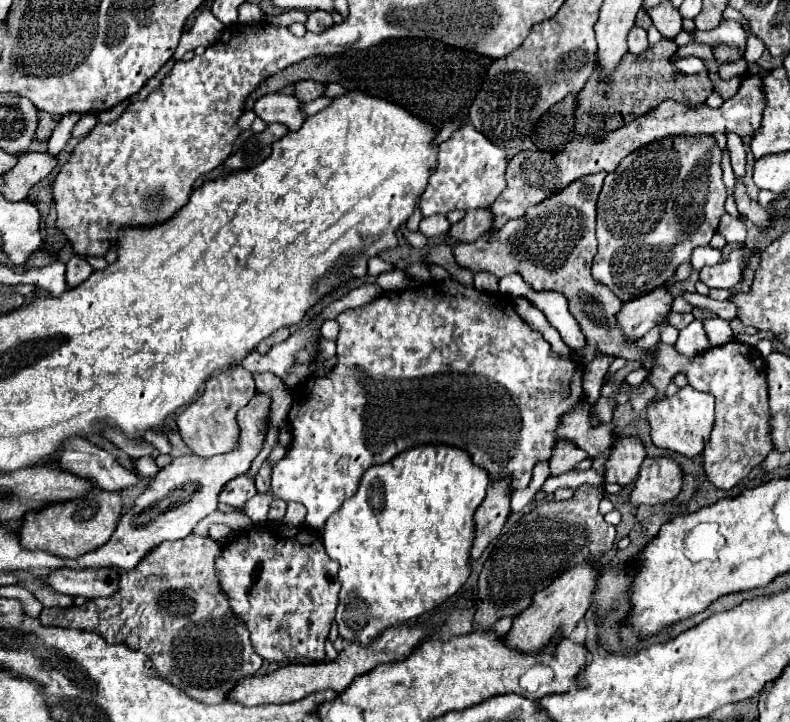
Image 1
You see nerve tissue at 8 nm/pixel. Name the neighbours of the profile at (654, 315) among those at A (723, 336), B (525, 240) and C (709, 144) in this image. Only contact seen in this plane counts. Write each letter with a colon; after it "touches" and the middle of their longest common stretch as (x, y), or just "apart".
A: apart
B: touches (620, 327)
C: touches (645, 294)

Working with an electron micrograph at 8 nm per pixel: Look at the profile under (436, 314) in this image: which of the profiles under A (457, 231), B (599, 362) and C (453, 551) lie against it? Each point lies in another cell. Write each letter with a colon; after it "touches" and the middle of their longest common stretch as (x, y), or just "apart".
A: apart
B: touches (582, 381)
C: touches (400, 453)

